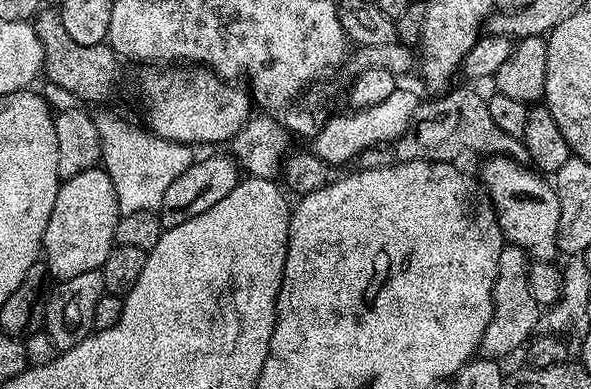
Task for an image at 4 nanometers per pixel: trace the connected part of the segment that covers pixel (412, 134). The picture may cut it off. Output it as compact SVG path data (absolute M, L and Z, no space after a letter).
M452 87L436 95L435 100L424 99L413 114L409 126L394 141L393 147L380 146L367 148L357 161L362 170L384 168L390 164L413 162L414 160L437 160L440 162L459 162L462 156L509 156L520 162L527 160L527 147L517 136L505 134L497 127L497 122L489 115L486 99L478 96L471 88Z

